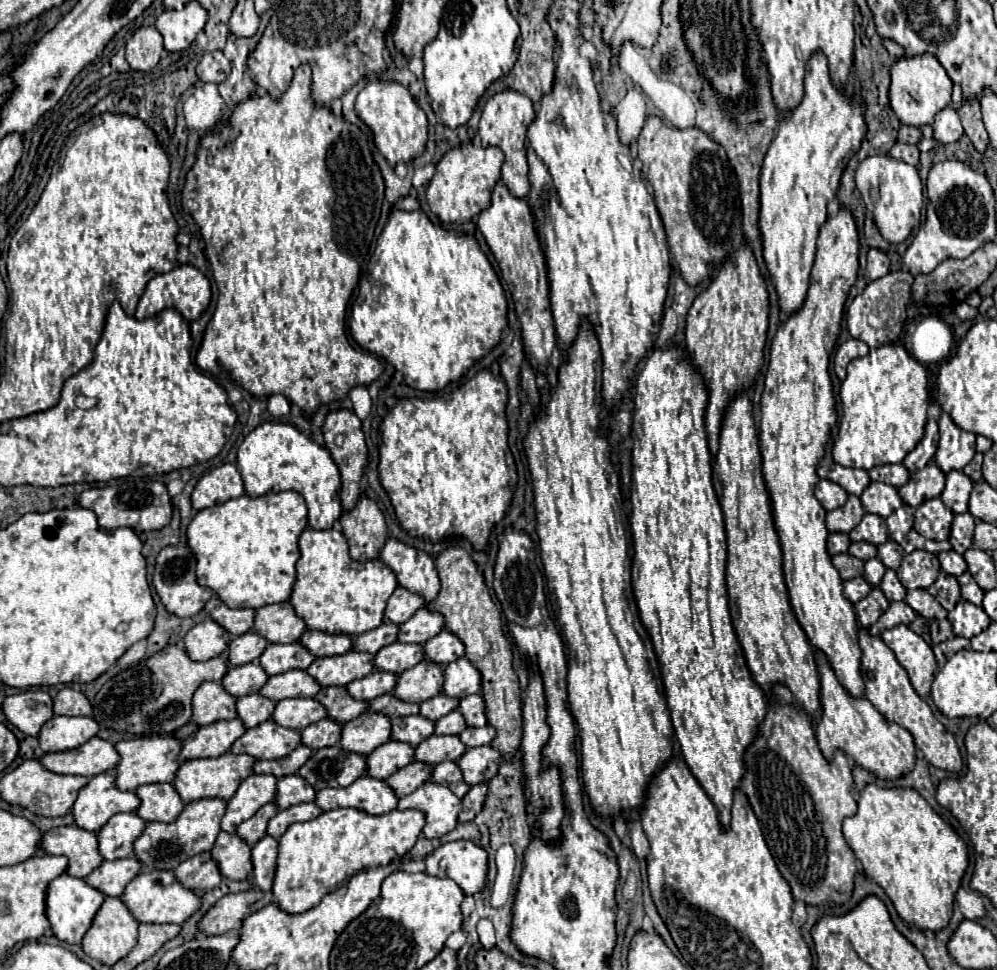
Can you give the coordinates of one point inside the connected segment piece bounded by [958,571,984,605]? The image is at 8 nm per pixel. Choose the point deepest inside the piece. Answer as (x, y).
(971, 592)

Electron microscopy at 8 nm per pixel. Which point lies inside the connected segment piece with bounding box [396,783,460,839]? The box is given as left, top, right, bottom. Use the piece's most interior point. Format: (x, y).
(440, 806)

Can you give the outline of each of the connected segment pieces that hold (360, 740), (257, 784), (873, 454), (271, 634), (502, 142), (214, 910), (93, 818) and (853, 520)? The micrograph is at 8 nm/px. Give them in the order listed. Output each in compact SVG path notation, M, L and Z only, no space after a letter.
M362 713L360 717L342 725L340 745L346 753L370 755L378 745L390 739L390 719L382 713Z
M250 775L246 777L232 799L226 803L226 813L220 821L222 831L234 833L236 827L250 819L262 805L274 801L276 793L276 777L274 775Z
M882 345L872 349L866 357L858 357L848 365L848 375L840 389L842 419L834 439L834 461L844 467L872 469L886 463L902 463L904 457L924 437L928 411L928 377L924 367L906 351L904 345Z
M284 601L260 607L256 611L252 629L270 643L296 643L306 631L306 625L294 613L292 605Z
M512 89L496 93L492 99L488 99L488 103L484 105L482 117L480 117L478 135L482 139L482 147L494 145L504 151L506 159L502 165L502 181L508 187L508 191L520 199L524 199L530 191L528 161L526 161L526 129L534 121L534 117L536 117L536 113L534 113L532 101L526 95L516 93Z
M244 891L224 895L198 921L198 931L204 935L222 935L228 931L238 931L246 915L262 909L268 903L272 903L270 891Z
M114 771L92 777L78 793L72 815L80 829L98 831L112 815L136 811L140 799L132 791L120 791L114 783Z
M850 495L848 501L840 509L828 511L826 527L828 527L830 533L836 533L836 531L850 533L860 523L860 517L864 517L864 515L866 515L866 511L862 507L860 497L858 495Z

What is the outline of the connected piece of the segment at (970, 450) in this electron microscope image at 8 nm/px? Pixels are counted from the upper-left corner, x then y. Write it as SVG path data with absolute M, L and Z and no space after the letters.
M942 413L940 421L940 443L938 451L934 455L936 465L944 471L962 471L964 465L968 465L976 453L976 435L968 433L954 425L954 421L948 417L948 413Z

